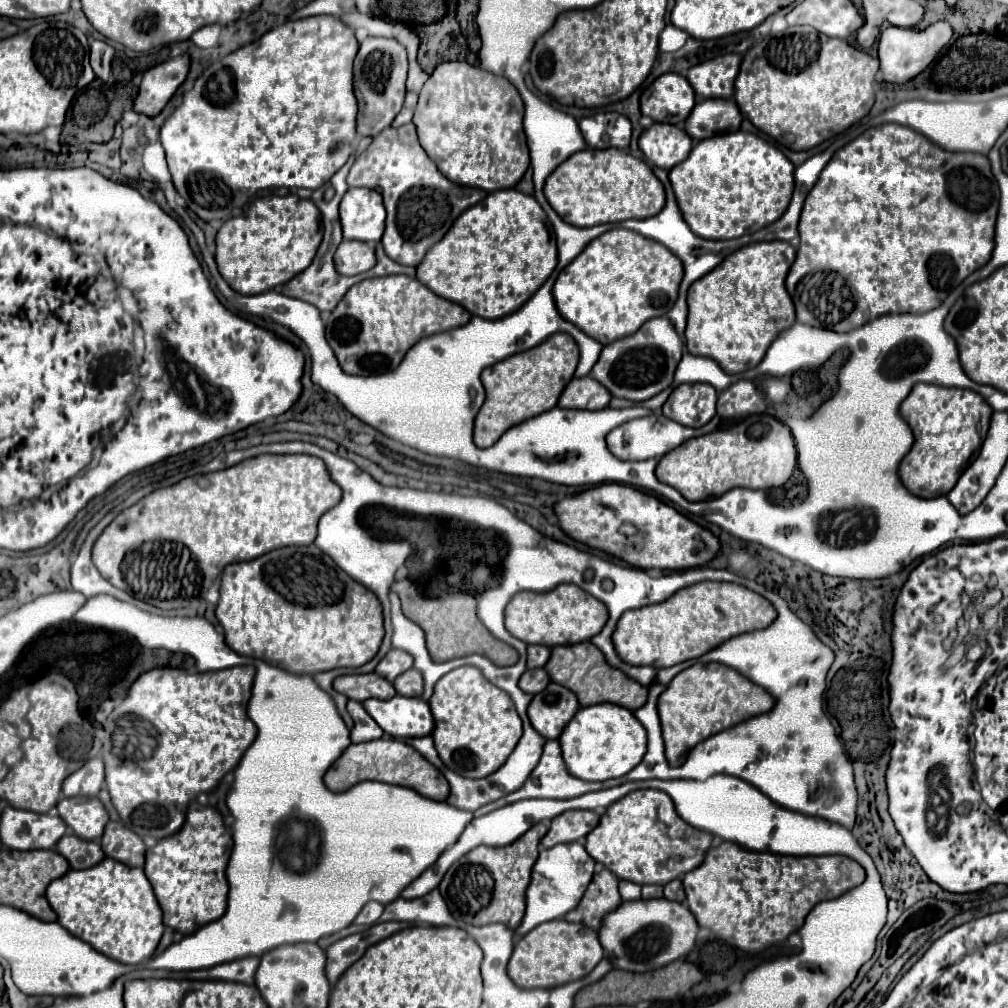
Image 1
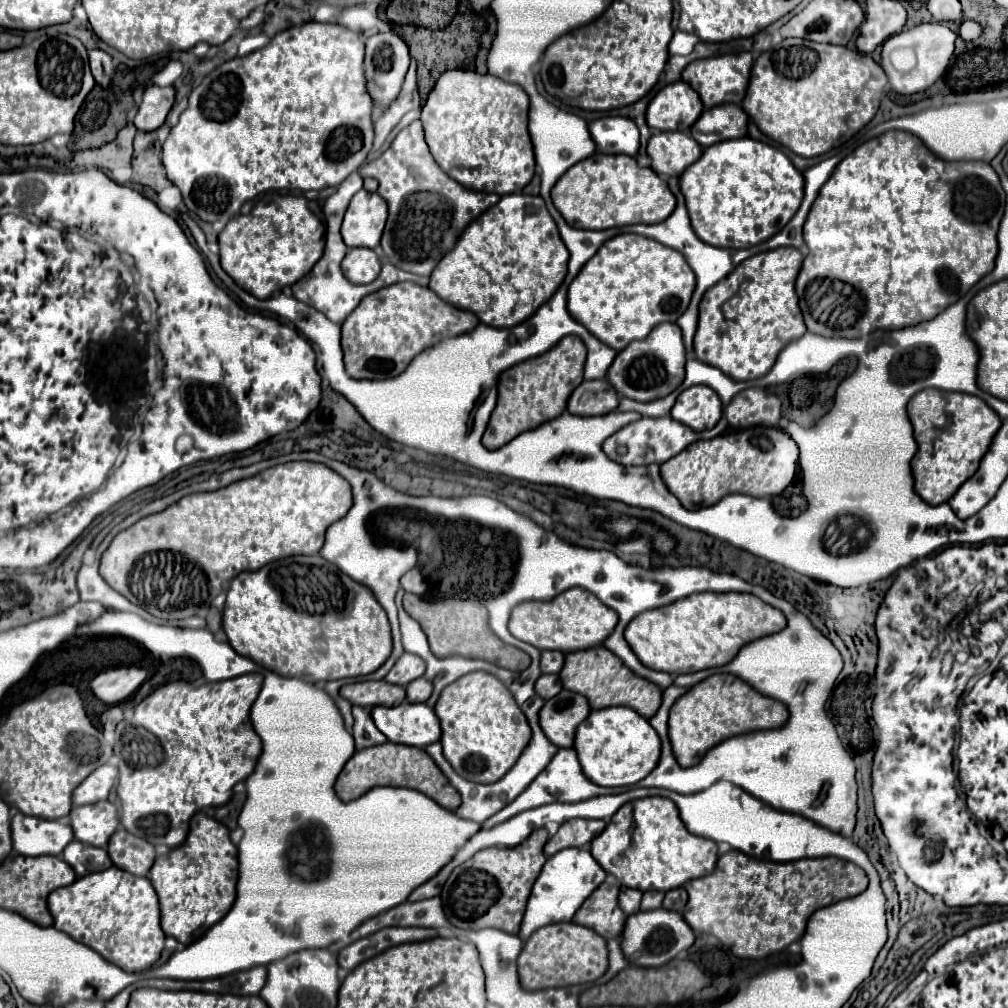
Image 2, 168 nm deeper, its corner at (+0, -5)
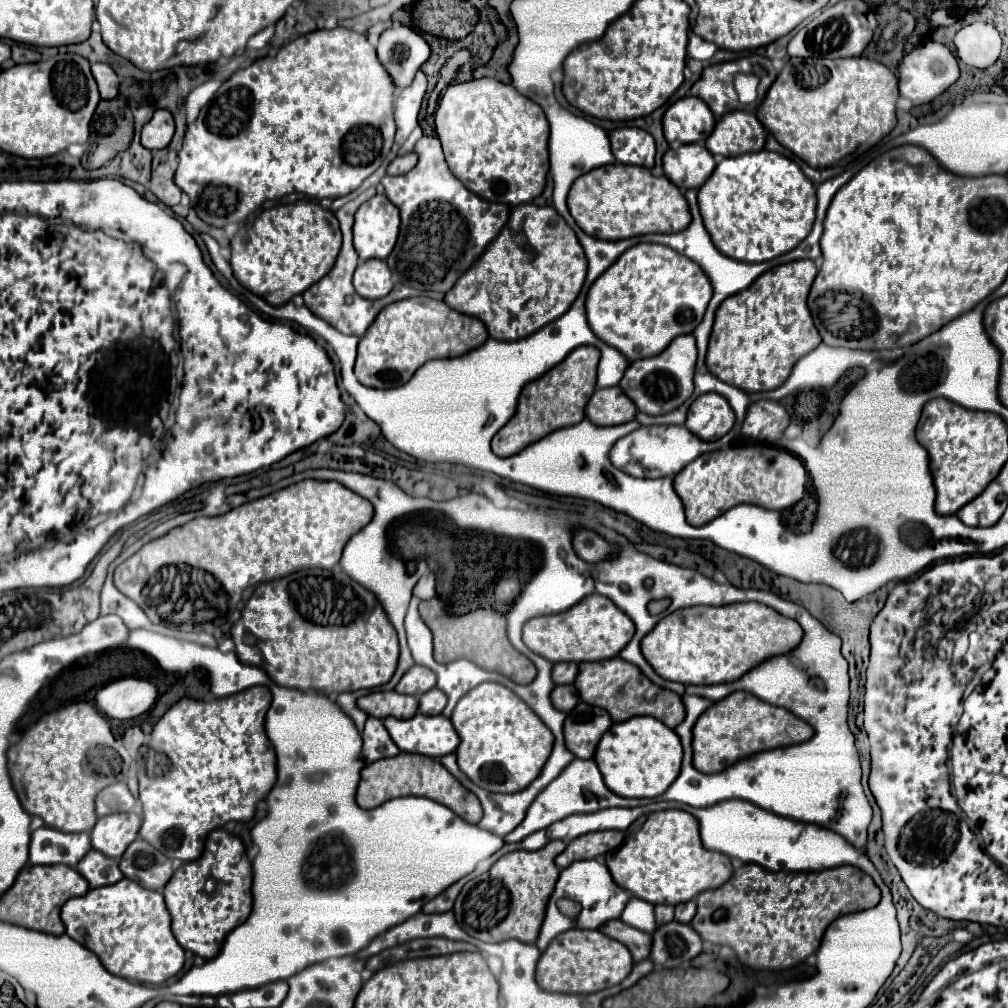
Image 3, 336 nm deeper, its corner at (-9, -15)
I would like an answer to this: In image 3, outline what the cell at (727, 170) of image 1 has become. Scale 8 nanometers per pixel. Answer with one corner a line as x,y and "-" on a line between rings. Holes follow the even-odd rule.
767,150
723,158
699,188
697,202
717,250
743,262
765,262
793,250
809,234
817,206
815,186
801,168

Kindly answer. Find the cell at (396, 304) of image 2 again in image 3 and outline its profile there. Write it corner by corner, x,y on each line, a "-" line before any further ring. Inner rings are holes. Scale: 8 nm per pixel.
417,296
385,306
359,340
355,376
363,386
397,388
409,382
417,368
435,358
455,358
489,338
481,320
451,310
443,300

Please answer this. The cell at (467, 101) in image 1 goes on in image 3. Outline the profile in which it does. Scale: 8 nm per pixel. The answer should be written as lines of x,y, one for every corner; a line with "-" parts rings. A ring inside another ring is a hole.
495,78
449,84
435,112
435,130
453,176
459,178
467,190
481,196
483,200
507,206
519,206
531,202
543,192
549,170
549,156
547,156
549,122
541,106
519,94
511,84
503,84

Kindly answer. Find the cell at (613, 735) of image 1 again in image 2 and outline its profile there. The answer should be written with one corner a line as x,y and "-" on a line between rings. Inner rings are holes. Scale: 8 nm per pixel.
626,706
592,710
578,726
574,748
584,774
598,786
632,786
646,778
660,760
662,742
648,718

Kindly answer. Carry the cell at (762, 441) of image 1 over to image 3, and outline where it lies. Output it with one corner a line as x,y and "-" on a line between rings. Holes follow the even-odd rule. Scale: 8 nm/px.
753,444
705,452
697,460
687,464
675,476
673,484
677,496
683,500
687,522
693,526
703,526
743,502
767,510
785,510
793,506
805,496
807,470
803,462
789,450
767,444

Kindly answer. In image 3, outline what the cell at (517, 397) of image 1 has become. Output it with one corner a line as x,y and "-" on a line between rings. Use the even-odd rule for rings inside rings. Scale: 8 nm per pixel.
579,346
561,364
551,368
537,380
529,382
521,390
515,416
495,434
493,452
497,456
513,456
521,452
525,446
541,440
543,436
559,428
579,424
585,418
583,408
595,390
597,364
599,364
599,350
595,346

